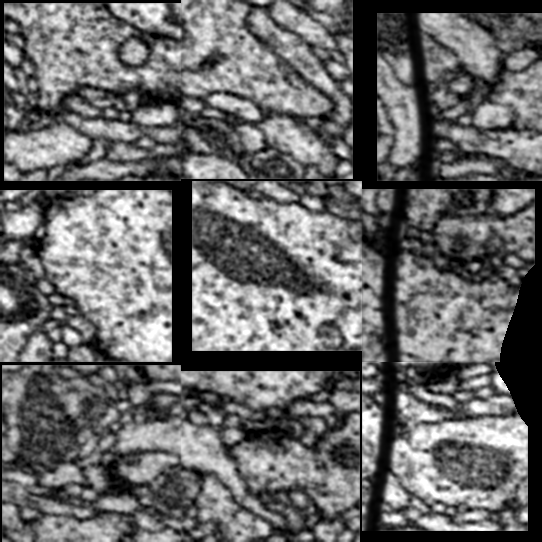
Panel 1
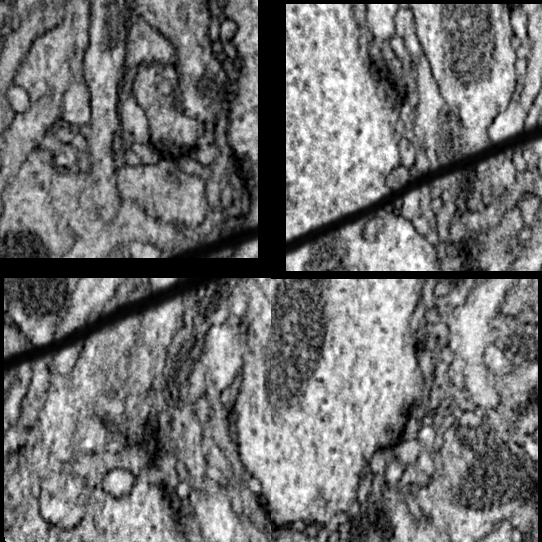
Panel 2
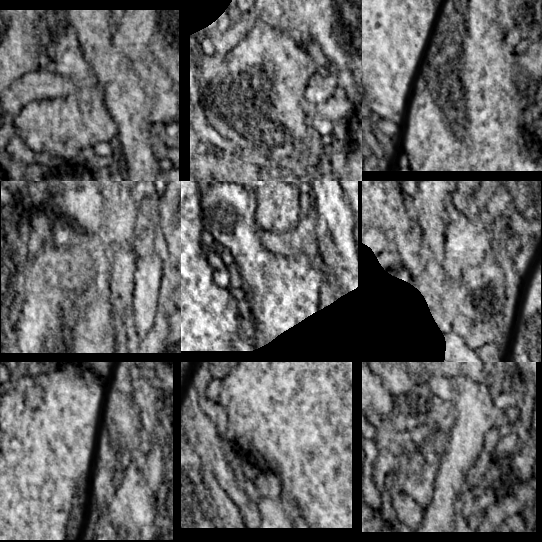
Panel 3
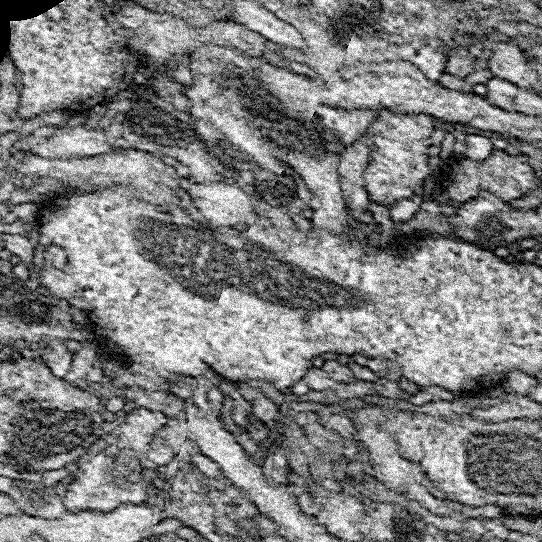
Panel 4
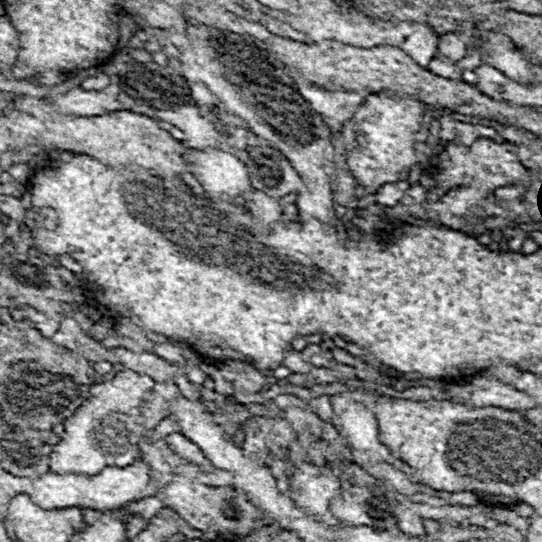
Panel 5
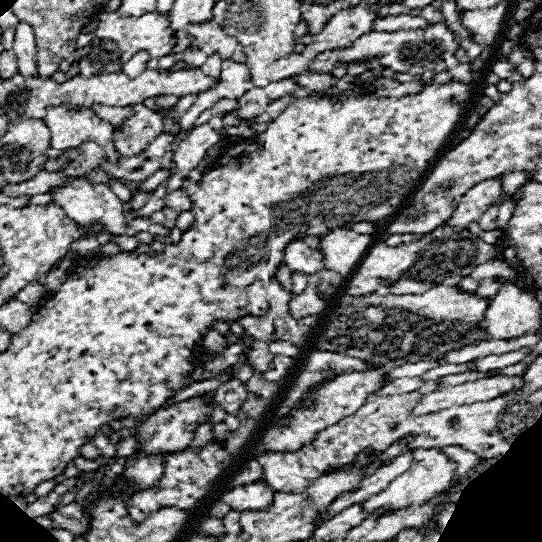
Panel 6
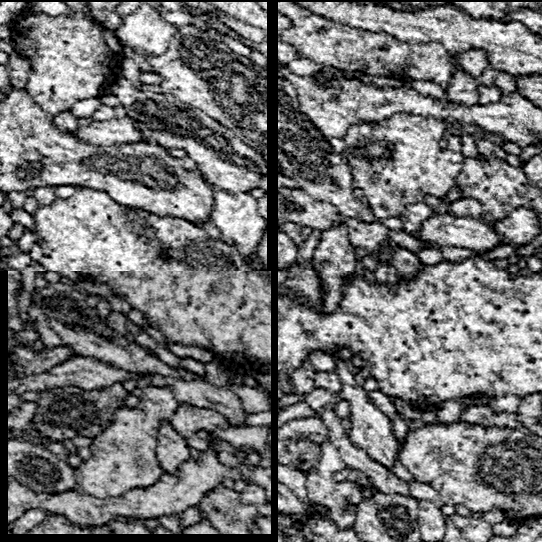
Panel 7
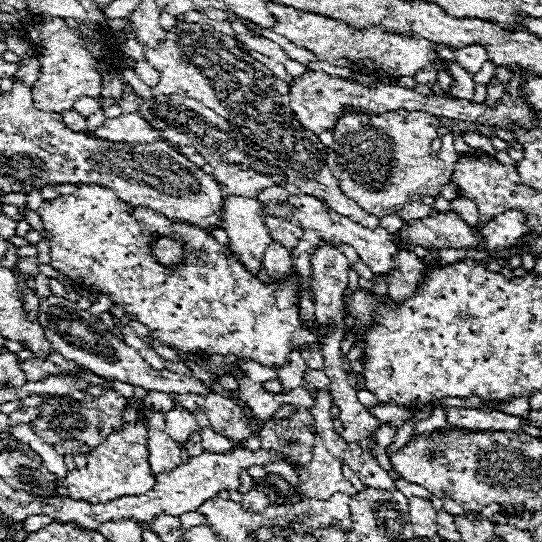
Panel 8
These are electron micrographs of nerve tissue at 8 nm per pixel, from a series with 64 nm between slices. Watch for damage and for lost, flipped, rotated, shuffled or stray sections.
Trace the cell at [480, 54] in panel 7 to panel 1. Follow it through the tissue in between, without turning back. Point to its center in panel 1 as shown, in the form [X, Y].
[445, 100]

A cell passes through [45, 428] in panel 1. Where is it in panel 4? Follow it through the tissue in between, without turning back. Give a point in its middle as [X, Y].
[49, 425]

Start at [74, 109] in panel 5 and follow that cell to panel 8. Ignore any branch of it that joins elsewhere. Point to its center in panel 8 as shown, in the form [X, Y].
[132, 129]

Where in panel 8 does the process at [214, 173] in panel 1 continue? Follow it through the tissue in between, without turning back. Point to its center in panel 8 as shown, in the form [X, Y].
[242, 222]

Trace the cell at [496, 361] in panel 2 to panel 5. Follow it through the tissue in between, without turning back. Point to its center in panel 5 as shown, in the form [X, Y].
[154, 401]

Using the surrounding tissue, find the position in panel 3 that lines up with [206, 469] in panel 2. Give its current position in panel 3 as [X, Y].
[130, 387]

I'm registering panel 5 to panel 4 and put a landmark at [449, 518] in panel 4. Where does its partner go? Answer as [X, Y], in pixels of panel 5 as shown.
[426, 504]

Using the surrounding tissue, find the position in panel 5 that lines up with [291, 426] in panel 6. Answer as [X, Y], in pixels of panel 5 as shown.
[382, 69]

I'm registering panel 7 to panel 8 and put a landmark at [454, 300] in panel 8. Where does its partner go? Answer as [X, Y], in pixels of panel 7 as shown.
[460, 300]

